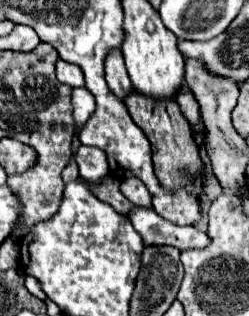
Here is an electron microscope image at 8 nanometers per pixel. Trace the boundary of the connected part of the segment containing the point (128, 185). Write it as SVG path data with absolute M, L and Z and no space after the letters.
M126 178L120 184L120 192L134 204L134 206L142 206L142 208L152 208L150 202L150 192L144 188L144 184L136 178Z

